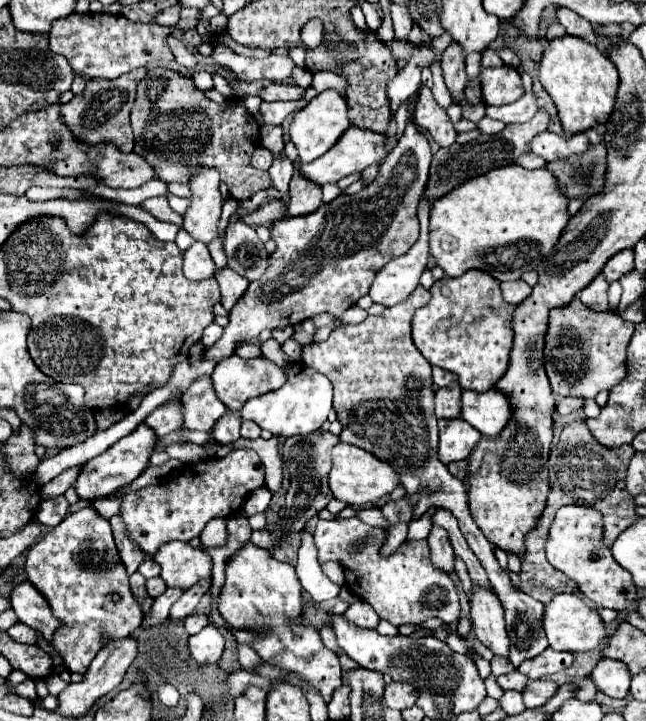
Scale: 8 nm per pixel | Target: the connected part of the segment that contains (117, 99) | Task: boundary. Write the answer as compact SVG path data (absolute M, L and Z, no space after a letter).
M134 69L118 79L92 79L80 95L74 95L70 103L60 107L62 121L70 125L72 133L86 143L102 143L110 141L122 149L122 153L130 153L134 149L134 133L130 127L130 109L136 97L136 85L146 75L146 69Z

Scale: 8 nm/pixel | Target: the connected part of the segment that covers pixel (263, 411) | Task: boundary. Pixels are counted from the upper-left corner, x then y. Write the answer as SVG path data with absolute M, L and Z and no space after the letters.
M292 365L284 367L286 383L278 391L270 391L264 397L254 397L242 407L244 421L254 421L262 429L272 431L274 435L292 437L292 435L308 435L322 427L322 423L328 419L328 413L332 409L332 385L330 381L304 365Z

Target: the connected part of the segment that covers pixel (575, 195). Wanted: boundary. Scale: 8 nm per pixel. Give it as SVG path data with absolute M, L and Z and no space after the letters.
M590 145L580 155L570 155L546 163L546 169L558 179L560 193L568 199L586 201L604 191L606 183L606 145Z

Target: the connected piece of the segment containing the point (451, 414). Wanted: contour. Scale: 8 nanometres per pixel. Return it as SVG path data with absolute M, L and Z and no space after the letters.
M456 381L436 391L436 417L438 419L460 417L460 393L462 393L462 387Z

